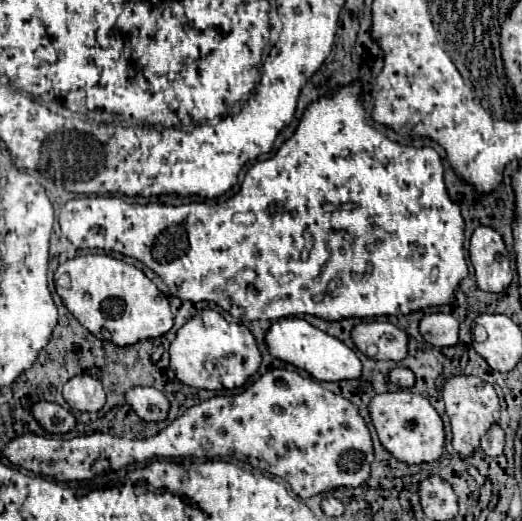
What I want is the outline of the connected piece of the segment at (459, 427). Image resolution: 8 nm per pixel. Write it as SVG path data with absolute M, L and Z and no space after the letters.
M451 376L443 386L443 402L445 412L451 420L453 430L453 448L461 456L469 456L475 448L479 448L479 438L499 422L499 398L495 388L481 380L479 376Z

